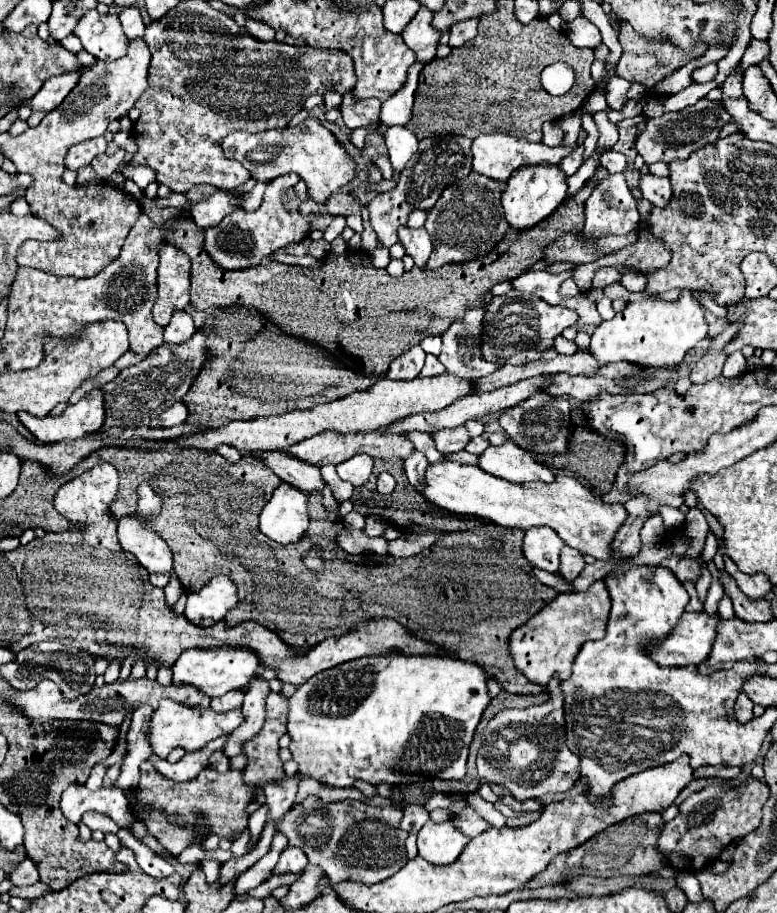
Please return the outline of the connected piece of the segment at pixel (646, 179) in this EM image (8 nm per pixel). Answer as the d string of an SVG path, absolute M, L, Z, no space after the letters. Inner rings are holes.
M650 173L640 177L640 189L644 199L648 199L654 207L666 207L670 197L672 197L672 187L670 179L664 177L654 177Z

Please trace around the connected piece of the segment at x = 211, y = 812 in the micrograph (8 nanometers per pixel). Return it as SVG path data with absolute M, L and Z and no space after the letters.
M144 761L140 765L140 775L140 783L134 789L132 813L138 817L144 807L152 807L152 811L140 819L170 857L178 857L186 847L196 843L198 817L204 817L208 833L220 835L222 839L230 839L232 833L242 833L248 825L246 803L250 803L250 787L242 783L242 771L218 773L216 769L206 767L192 781L176 783L162 777L148 761Z

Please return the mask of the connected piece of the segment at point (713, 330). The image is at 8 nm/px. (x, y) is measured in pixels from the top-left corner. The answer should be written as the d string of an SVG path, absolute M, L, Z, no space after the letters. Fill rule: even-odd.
M705 310L704 316L708 323L708 336L710 338L716 337L730 325L725 318L717 317L708 310Z

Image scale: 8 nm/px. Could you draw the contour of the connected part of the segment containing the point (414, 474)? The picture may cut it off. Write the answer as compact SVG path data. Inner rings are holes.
M414 451L404 459L404 473L414 487L418 487L418 479L422 479L422 471L426 471L426 467L428 467L428 461L420 451Z

